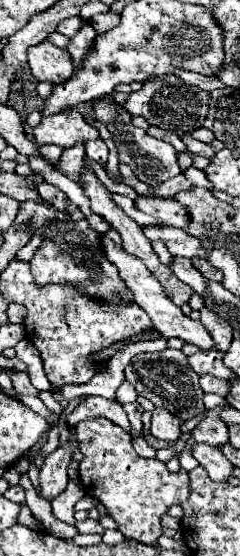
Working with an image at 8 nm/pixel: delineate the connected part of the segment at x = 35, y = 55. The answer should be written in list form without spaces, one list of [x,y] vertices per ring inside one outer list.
[[[49,41],[29,49],[29,67],[37,81],[49,81],[53,85],[65,83],[75,71],[69,53]]]

